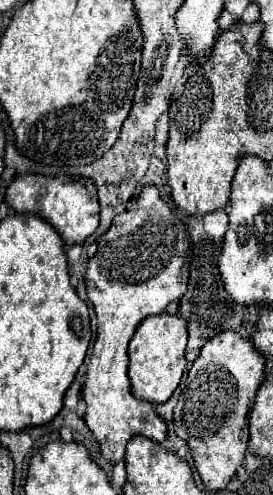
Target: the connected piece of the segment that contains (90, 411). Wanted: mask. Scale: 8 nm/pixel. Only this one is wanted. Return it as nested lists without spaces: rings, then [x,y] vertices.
[[[146,186],[136,198],[136,204],[112,220],[112,226],[108,228],[108,232],[98,238],[98,252],[88,262],[88,268],[84,274],[86,292],[88,292],[90,302],[94,304],[94,312],[98,318],[98,330],[96,330],[96,342],[94,342],[90,364],[88,364],[86,384],[82,388],[82,398],[86,400],[84,420],[90,432],[94,434],[94,438],[98,440],[102,456],[112,464],[124,460],[126,444],[134,436],[146,436],[158,444],[162,444],[168,438],[166,422],[156,414],[154,406],[144,400],[134,398],[130,392],[130,380],[126,374],[128,342],[144,318],[164,314],[170,302],[178,302],[182,298],[188,286],[188,266],[190,266],[190,238],[188,238],[186,226],[162,202],[156,186]]]

